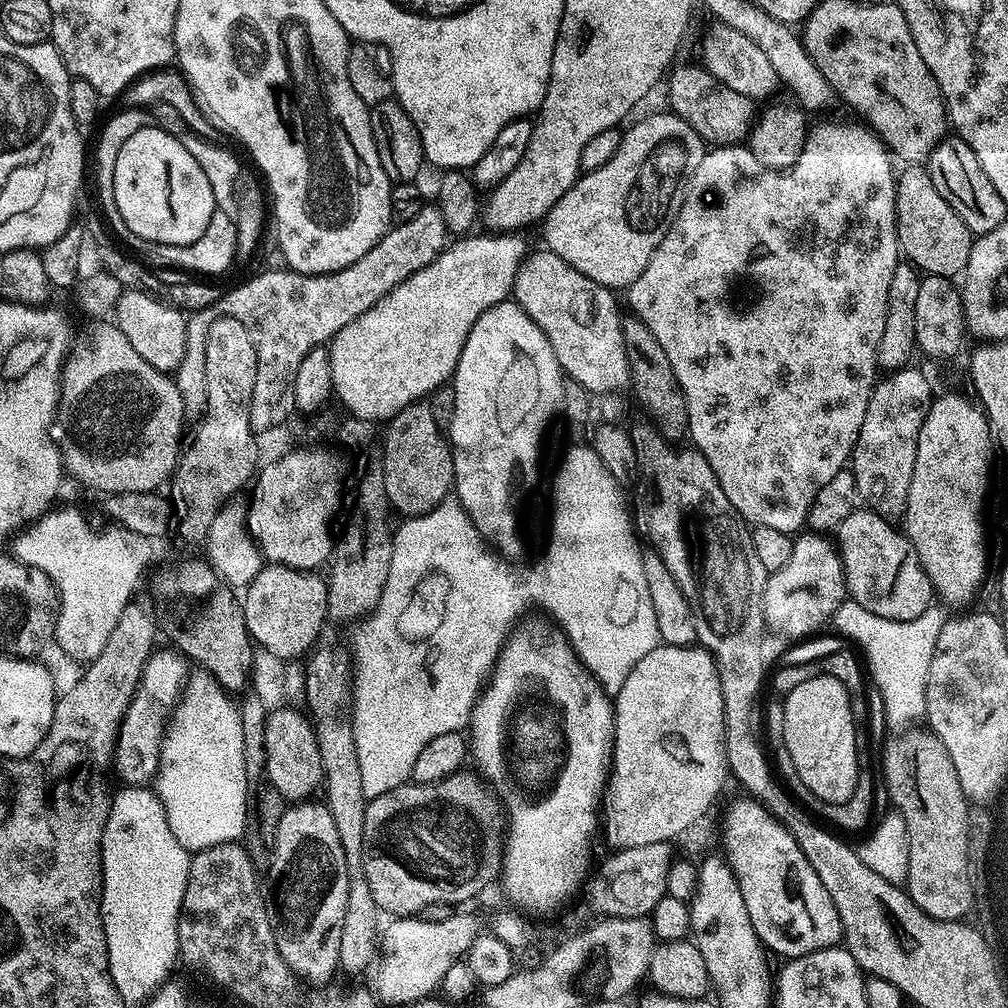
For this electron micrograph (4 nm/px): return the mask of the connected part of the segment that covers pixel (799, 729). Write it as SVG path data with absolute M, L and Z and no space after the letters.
M827 675L798 683L794 690L783 697L785 710L785 748L790 750L791 761L807 789L822 798L823 802L846 802L854 794L858 778L858 758L854 750L854 718L850 714L850 698L838 678Z

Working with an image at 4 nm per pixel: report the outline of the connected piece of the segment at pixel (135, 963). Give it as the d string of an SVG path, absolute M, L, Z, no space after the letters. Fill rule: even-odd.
M124 786L121 789L112 796L112 808L102 834L104 889L100 892L100 917L104 923L112 981L125 1005L132 1006L143 1005L157 987L165 983L172 963L177 963L180 954L178 922L182 898L186 894L190 853L178 838L174 838L160 798L151 787Z

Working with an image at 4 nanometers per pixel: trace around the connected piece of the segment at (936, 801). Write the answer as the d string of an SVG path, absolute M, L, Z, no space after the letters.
M920 726L893 735L896 737L889 744L887 741L882 752L882 775L888 787L888 799L906 822L906 891L934 919L963 921L967 917L964 915L974 908L974 880L971 875L968 877L970 801L958 782L958 774L954 774L954 762L950 762L946 746L942 746L932 731L916 727Z

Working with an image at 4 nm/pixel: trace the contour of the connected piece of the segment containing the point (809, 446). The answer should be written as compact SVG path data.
M820 124L817 128L815 125L805 139L804 149L798 158L798 162L786 172L775 172L766 166L762 166L762 162L758 162L758 158L754 158L754 154L747 146L716 146L711 150L705 151L703 158L698 162L698 166L694 166L694 174L688 176L684 185L682 206L678 210L674 222L666 230L662 242L658 242L650 262L646 262L646 270L642 270L640 277L626 290L628 304L633 308L629 309L634 313L637 320L641 320L646 326L650 326L651 332L654 333L654 338L658 338L658 342L662 342L662 350L666 350L666 358L670 358L670 366L674 366L674 374L684 388L684 397L688 407L688 432L693 440L691 440L691 443L696 451L702 453L706 458L706 462L710 462L710 466L722 486L722 494L726 494L726 498L730 498L730 506L734 506L734 510L749 525L758 528L771 526L774 530L796 534L807 525L808 511L818 494L818 490L822 490L822 486L826 486L826 482L830 482L830 478L834 478L839 472L845 471L852 454L852 448L856 445L856 439L862 430L862 418L866 418L866 406L872 397L872 389L878 383L878 375L876 376L876 372L878 373L876 351L882 342L882 329L886 326L886 306L888 305L890 278L894 278L896 265L901 263L902 260L900 243L896 233L897 173L894 171L894 168L892 172L893 157L880 141L880 137L867 127L857 124Z

